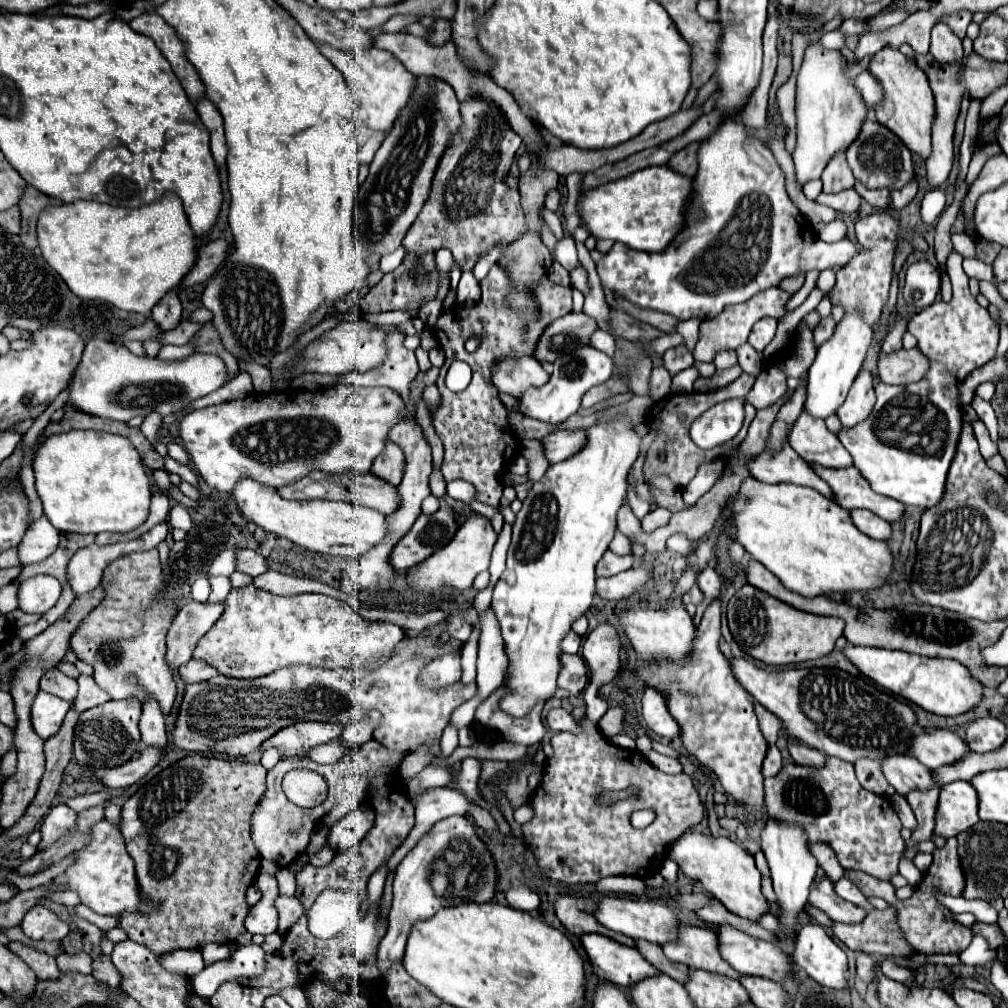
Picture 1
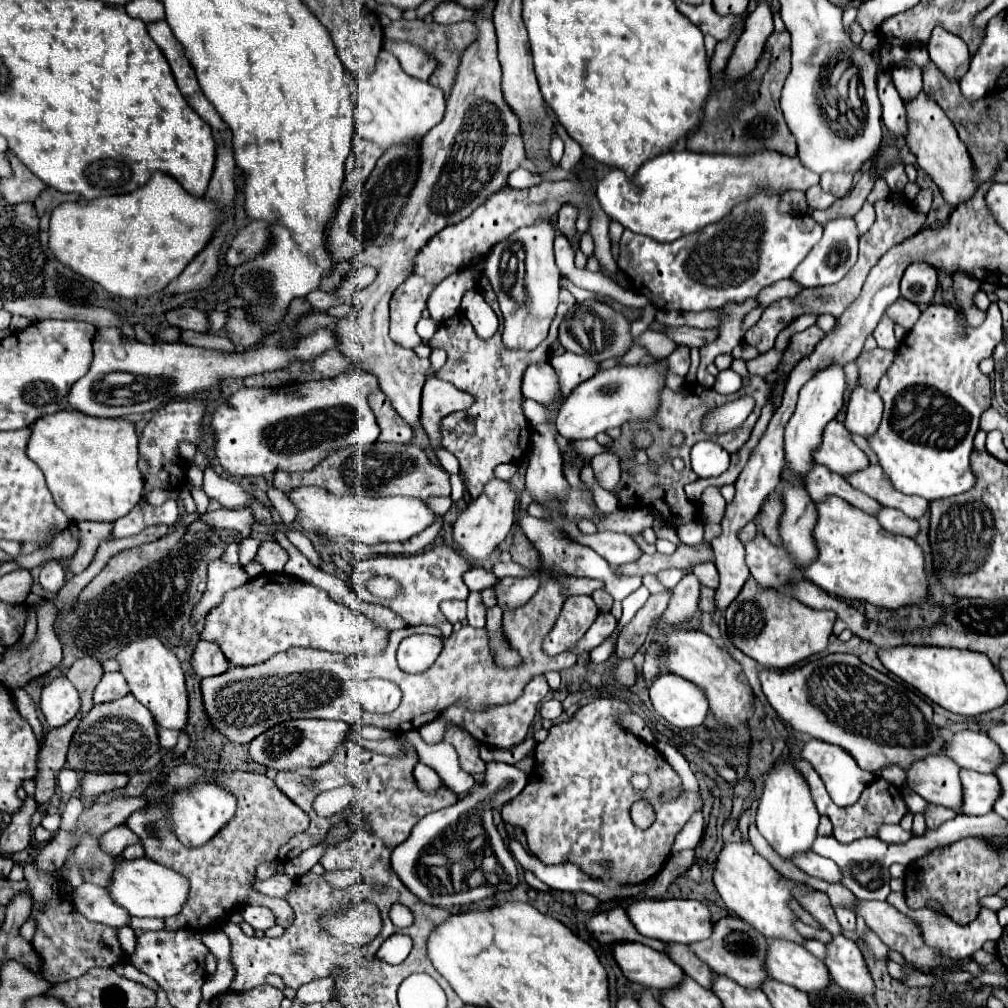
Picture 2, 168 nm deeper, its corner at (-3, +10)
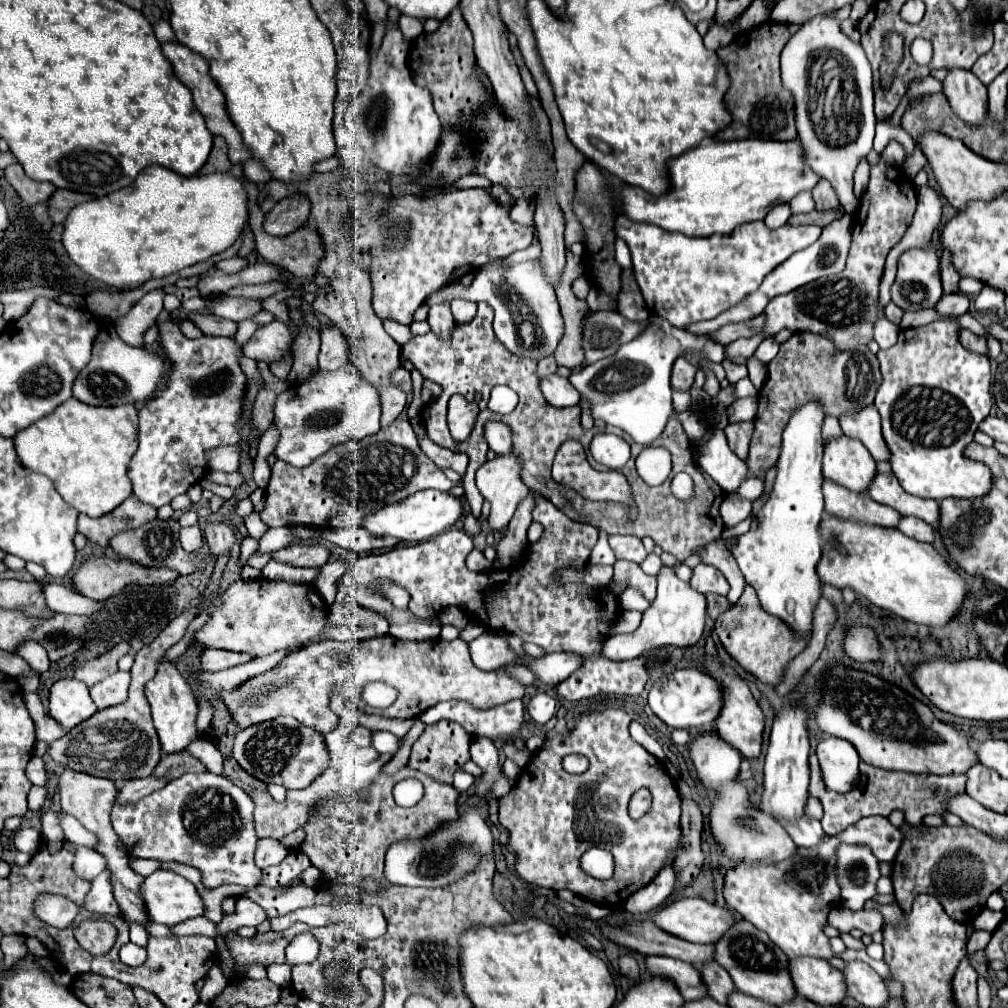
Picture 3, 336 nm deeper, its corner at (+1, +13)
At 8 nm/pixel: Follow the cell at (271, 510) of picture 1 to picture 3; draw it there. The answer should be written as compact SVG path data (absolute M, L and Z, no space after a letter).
M417 491L415 495L407 497L405 501L399 503L391 503L385 505L369 515L363 517L361 527L367 529L373 535L391 535L391 537L399 537L401 541L409 541L409 543L417 543L417 541L427 541L433 535L443 533L445 529L449 529L463 513L463 505L457 497L449 495L447 491Z

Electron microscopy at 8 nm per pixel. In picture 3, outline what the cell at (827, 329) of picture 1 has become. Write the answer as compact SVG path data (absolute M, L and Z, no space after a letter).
M811 331L795 333L789 341L785 341L777 357L767 363L767 369L769 375L759 391L759 411L753 421L755 431L749 443L749 455L745 459L749 469L747 477L755 477L757 471L775 465L779 459L779 437L795 405L801 405L807 397L819 397L819 401L827 405L827 415L839 417L847 409L871 405L881 381L879 361L869 347L859 345L855 351L841 351L827 337L819 337L819 333Z

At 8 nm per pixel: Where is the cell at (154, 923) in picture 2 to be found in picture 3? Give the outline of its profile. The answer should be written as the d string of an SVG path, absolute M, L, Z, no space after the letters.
M193 917L193 919L189 919L185 923L179 923L179 925L173 925L169 929L171 929L173 935L193 935L193 933L201 933L201 935L207 935L207 937L217 935L215 923L211 923L205 917Z

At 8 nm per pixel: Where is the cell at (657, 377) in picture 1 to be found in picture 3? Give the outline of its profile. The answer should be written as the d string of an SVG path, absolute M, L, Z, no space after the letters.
M673 391L673 405L677 411L689 411L691 409L689 391Z

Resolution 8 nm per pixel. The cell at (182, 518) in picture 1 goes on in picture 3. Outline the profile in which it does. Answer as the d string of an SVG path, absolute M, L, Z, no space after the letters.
M399 419L391 425L391 429L381 429L373 437L349 441L329 449L303 469L295 469L285 461L275 461L267 487L267 505L259 517L267 527L303 523L309 527L327 529L331 525L333 511L341 505L353 505L361 513L369 513L371 509L403 501L411 493L423 489L449 491L455 485L457 483L451 483L445 473L421 451L409 421Z

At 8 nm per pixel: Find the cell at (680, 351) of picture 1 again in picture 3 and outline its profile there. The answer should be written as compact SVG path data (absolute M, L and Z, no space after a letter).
M677 357L673 363L673 373L671 373L673 389L689 389L695 373L697 373L695 365L691 365L685 357Z

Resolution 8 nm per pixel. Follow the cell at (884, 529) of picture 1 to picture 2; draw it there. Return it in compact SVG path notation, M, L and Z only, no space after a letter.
M881 508L877 514L877 520L891 534L901 534L909 538L915 538L919 534L919 522L911 520L909 516L905 516L895 508Z

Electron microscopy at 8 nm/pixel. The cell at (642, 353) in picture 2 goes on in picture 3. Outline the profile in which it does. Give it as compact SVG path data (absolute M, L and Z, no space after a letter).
M631 271L621 273L621 291L617 295L617 309L631 321L645 323L649 317L647 305L641 297L641 291L639 291L637 281Z

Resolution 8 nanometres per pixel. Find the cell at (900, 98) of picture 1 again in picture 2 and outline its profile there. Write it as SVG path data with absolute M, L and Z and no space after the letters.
M923 92L915 100L905 104L905 108L907 108L907 124L909 124L907 146L917 156L919 168L931 176L931 180L937 184L937 188L947 204L957 206L961 202L967 202L977 192L975 172L973 172L971 156L969 156L965 144L961 142L961 138L957 136L953 122Z

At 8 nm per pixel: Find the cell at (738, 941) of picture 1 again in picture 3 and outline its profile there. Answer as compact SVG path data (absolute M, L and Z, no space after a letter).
M795 957L789 959L789 975L795 991L819 1005L837 1005L847 995L843 987L843 975L831 967L825 959L817 957Z

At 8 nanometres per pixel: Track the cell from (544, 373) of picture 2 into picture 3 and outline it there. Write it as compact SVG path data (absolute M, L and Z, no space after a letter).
M551 373L539 381L539 389L545 397L545 401L553 407L571 407L579 405L579 393L569 383L567 377L561 377L557 373Z

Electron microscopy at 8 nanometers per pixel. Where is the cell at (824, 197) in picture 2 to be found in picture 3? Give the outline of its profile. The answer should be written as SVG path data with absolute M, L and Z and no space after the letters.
M803 191L791 199L791 211L793 213L809 213L813 209L815 209L815 201L811 197L811 191Z

